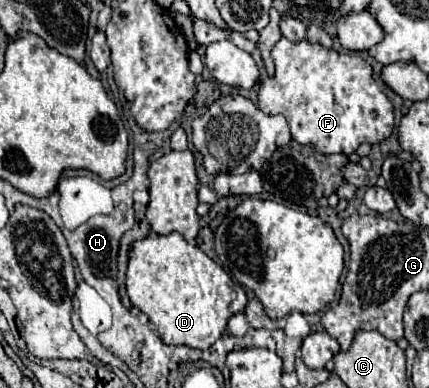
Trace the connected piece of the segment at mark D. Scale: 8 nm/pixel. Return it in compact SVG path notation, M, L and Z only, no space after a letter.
M180 233L170 235L148 235L134 241L128 251L128 271L126 271L126 291L134 307L148 315L156 329L156 335L166 345L188 345L194 349L208 349L226 331L226 323L234 313L242 313L246 307L244 289L234 283L222 267L218 267L198 245L188 243Z

